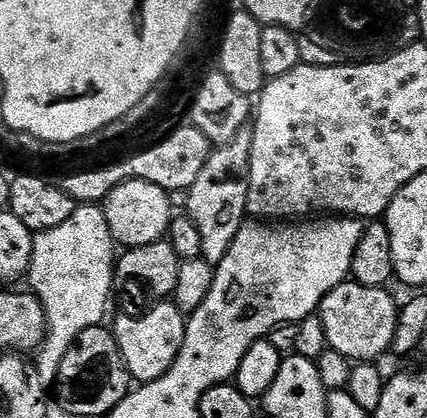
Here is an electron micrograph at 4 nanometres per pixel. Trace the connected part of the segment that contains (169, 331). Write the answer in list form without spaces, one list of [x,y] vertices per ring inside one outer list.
[[[165,301],[147,308],[137,319],[122,316],[116,324],[111,324],[110,330],[116,336],[116,344],[129,376],[143,385],[162,377],[171,369],[182,349],[187,328],[186,317],[177,309],[175,302]]]

